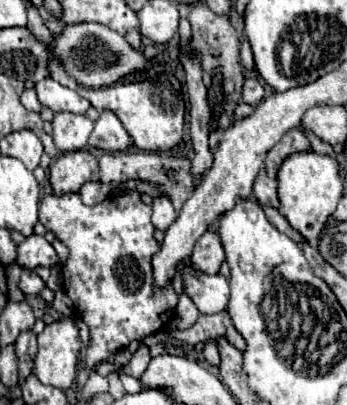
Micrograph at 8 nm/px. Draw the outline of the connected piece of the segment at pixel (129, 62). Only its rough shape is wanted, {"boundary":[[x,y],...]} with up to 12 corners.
{"boundary":[[65,26],[55,54],[85,88],[149,66],[121,34]]}

